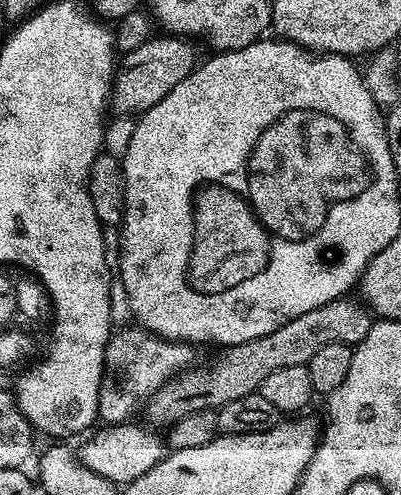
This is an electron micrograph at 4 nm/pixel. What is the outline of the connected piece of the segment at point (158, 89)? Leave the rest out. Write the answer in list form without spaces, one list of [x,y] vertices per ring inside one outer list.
[[[169,33],[159,34],[144,41],[136,49],[125,52],[121,56],[114,72],[114,81],[110,88],[110,107],[119,116],[137,117],[143,115],[156,101],[168,97],[184,77],[194,72],[200,56],[194,52],[195,44],[185,37],[179,37]]]

